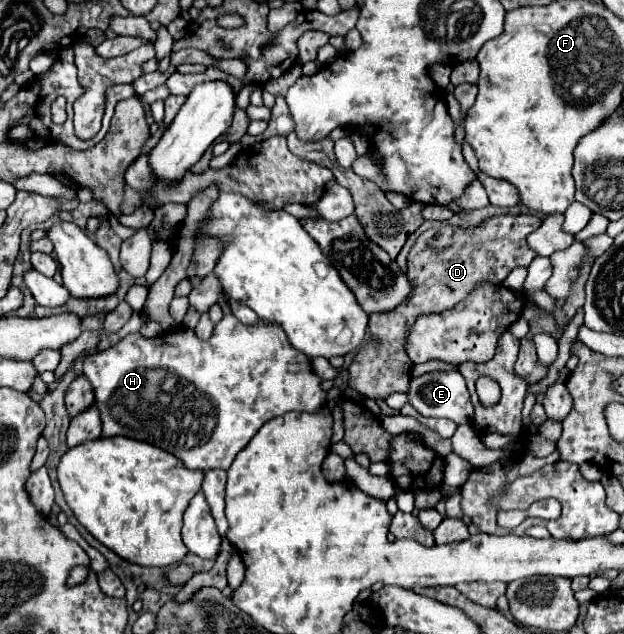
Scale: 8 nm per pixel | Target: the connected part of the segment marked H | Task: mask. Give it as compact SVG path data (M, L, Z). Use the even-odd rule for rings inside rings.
M226 314L216 326L214 326L214 334L208 342L200 342L194 334L194 330L180 326L176 330L168 330L162 336L156 338L144 338L140 334L128 334L124 340L120 340L116 346L92 354L84 360L84 376L90 380L94 394L96 394L96 406L100 408L100 418L102 418L102 434L104 436L128 436L134 440L142 440L148 442L152 446L158 446L170 454L174 454L178 460L182 460L182 464L186 468L194 468L194 470L208 470L208 468L222 468L228 470L232 460L236 458L236 454L246 448L246 444L252 440L252 436L260 430L260 426L276 416L282 416L286 412L316 412L324 402L326 402L326 392L320 390L320 378L312 372L310 366L310 358L306 354L302 354L300 350L292 348L284 330L280 326L276 326L274 322L258 322L258 324L242 324L236 316Z

